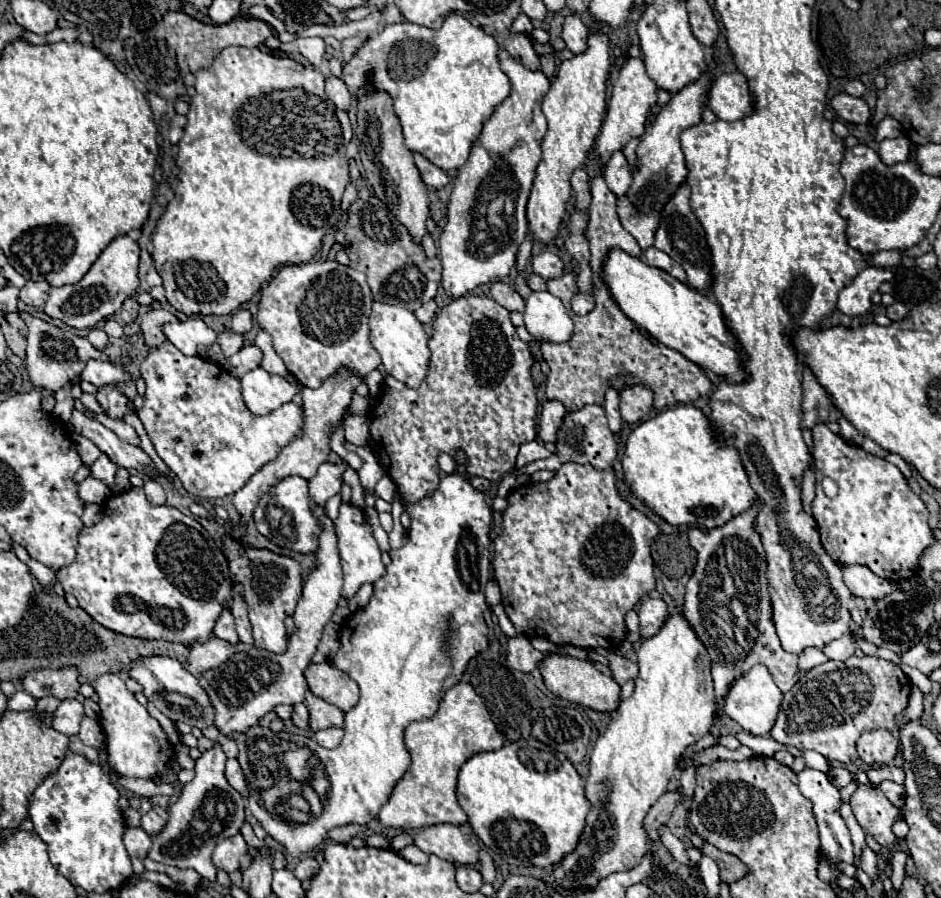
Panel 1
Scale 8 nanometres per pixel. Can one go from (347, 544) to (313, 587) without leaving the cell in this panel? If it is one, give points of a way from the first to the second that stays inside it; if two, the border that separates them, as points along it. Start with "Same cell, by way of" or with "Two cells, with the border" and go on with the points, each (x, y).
Two cells, with the border (334, 523), (337, 536), (337, 547), (339, 550), (340, 564), (343, 570), (343, 588), (341, 591), (341, 597)

